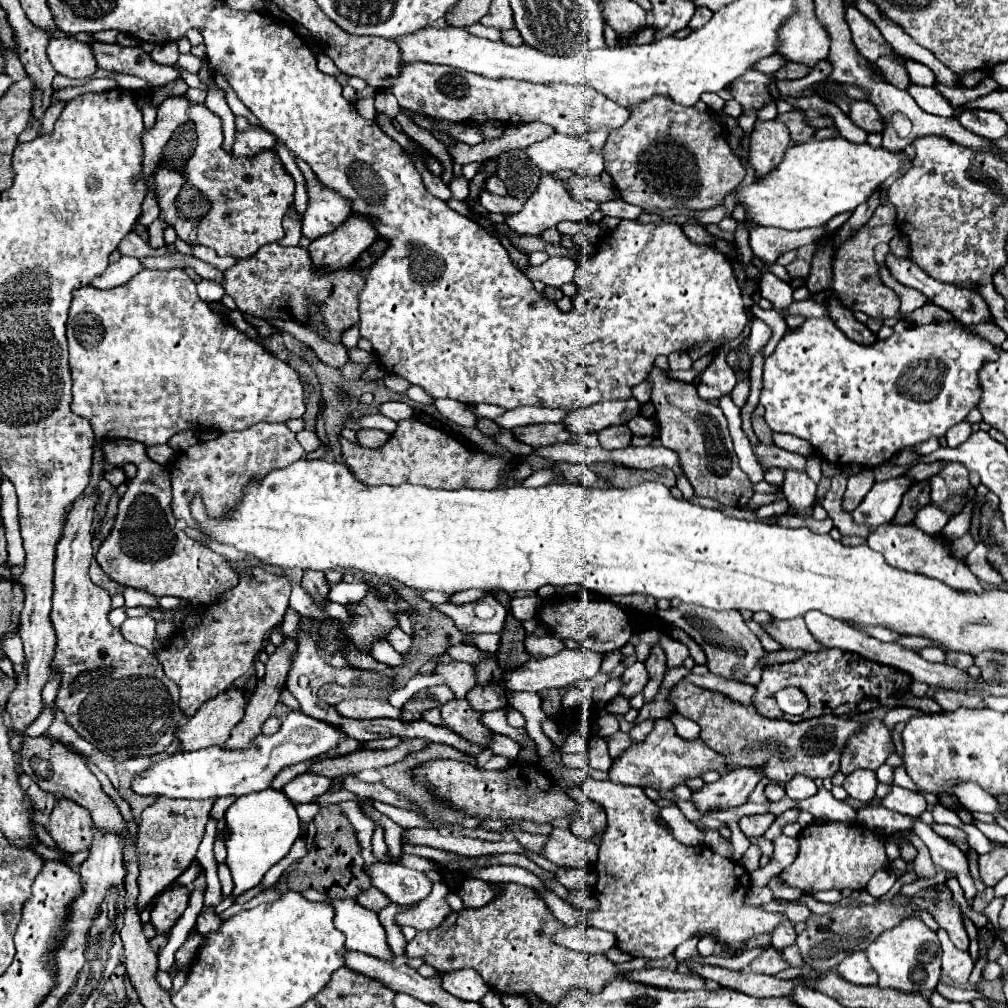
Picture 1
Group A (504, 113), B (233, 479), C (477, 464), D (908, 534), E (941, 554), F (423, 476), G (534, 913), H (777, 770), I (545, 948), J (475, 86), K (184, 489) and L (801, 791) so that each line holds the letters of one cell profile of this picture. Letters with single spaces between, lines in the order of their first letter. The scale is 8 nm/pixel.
A J
B K
C F
D E
G I
H
L

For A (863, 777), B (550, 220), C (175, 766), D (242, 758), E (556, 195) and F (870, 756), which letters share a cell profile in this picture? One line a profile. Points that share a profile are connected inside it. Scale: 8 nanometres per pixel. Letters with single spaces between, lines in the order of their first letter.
A
B E
C D
F

